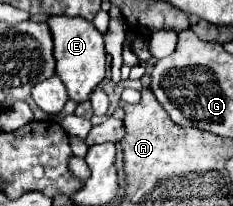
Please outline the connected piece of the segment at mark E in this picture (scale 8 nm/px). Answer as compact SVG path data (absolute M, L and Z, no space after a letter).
M49 17L47 23L51 27L55 41L55 61L57 61L55 73L65 83L69 99L73 99L75 103L83 103L89 99L93 89L105 77L103 35L93 27L93 23L81 17Z

